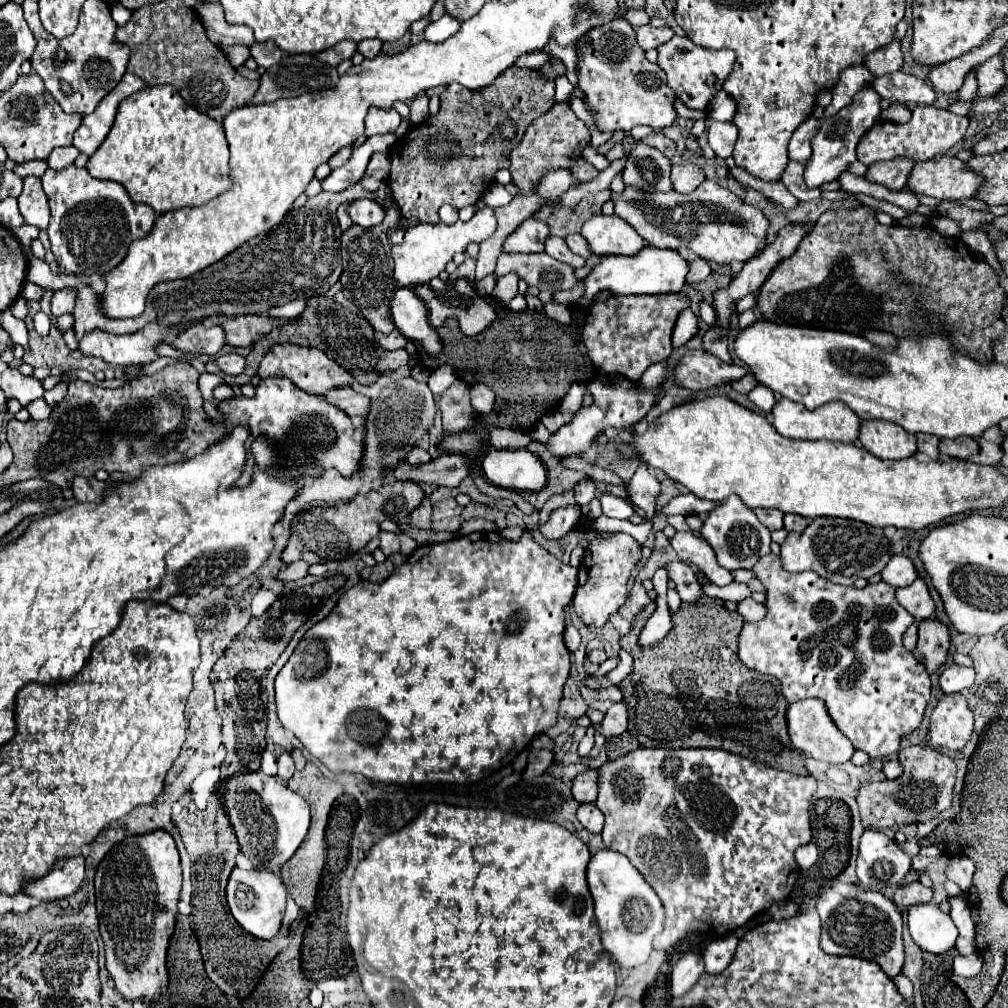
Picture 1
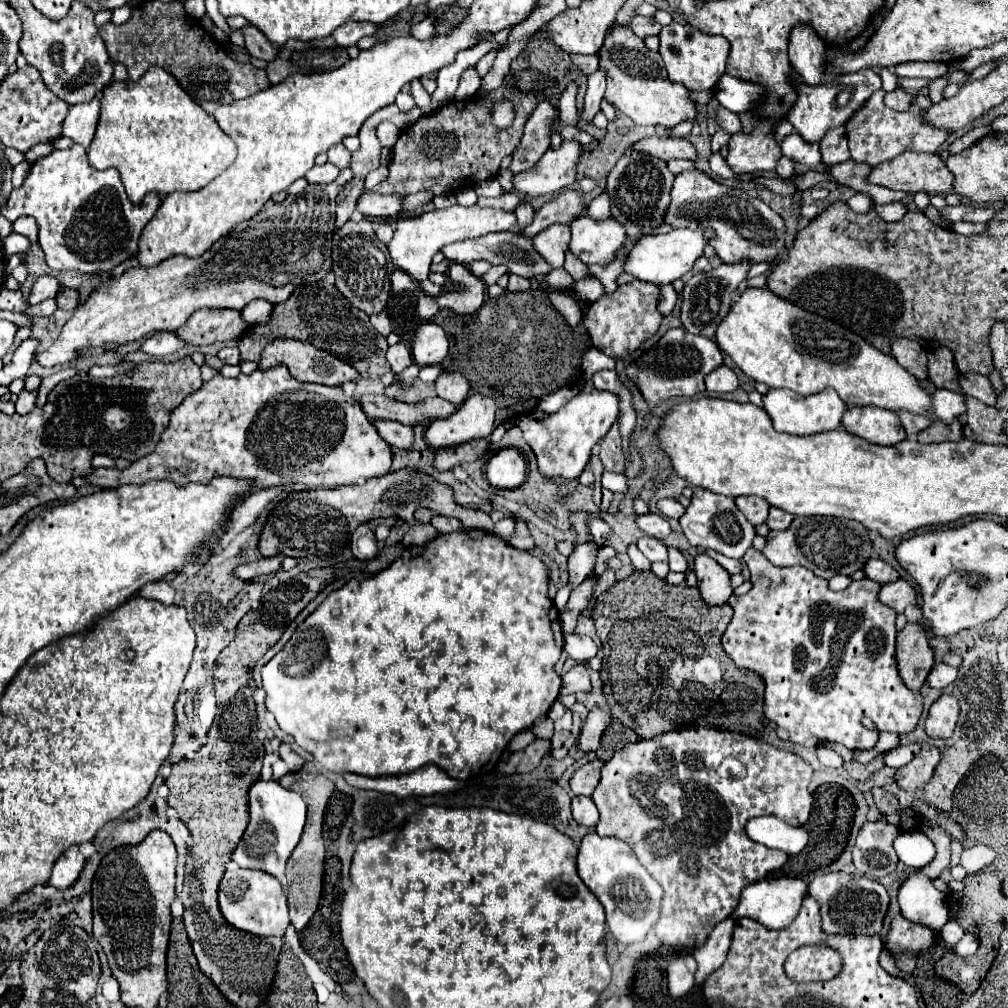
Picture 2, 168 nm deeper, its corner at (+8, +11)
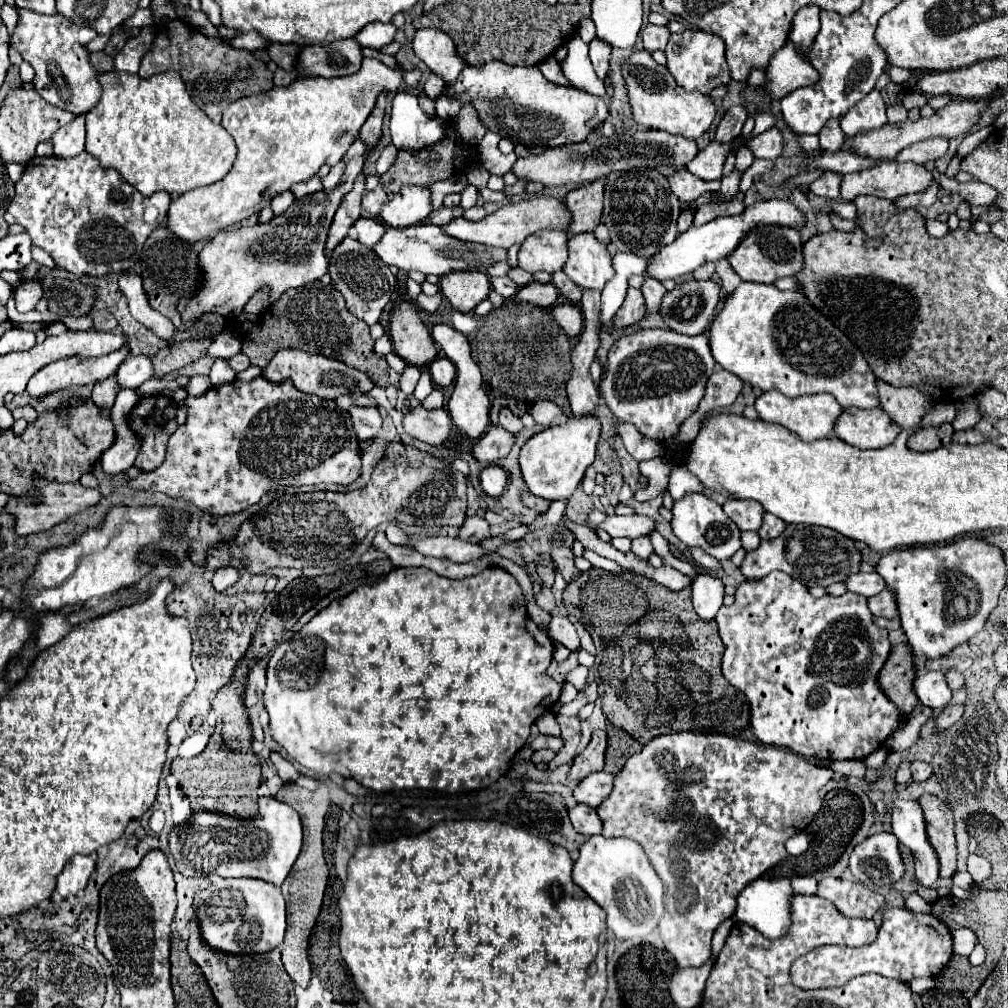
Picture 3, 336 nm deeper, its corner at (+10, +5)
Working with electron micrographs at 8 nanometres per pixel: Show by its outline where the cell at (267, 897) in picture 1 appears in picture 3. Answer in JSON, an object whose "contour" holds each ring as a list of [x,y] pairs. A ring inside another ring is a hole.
{"contour":[[[220,878],[196,898],[196,916],[202,938],[210,948],[224,952],[268,952],[282,944],[286,904],[278,886],[252,878]]]}

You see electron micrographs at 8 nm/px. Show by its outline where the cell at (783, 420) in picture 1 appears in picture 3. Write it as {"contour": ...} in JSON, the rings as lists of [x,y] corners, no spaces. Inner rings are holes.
{"contour":[[[772,390],[772,392],[764,392],[756,400],[754,406],[756,406],[758,416],[762,420],[772,422],[772,424],[782,424],[790,432],[798,434],[800,440],[804,440],[804,442],[814,442],[814,440],[822,440],[822,438],[832,436],[834,424],[836,424],[838,416],[842,414],[842,408],[838,406],[838,402],[830,394],[814,394],[814,396],[788,398],[788,396],[780,394],[778,390]]]}

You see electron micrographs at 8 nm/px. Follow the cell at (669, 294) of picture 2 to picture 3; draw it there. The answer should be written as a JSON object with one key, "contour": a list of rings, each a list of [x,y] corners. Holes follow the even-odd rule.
{"contour":[[[646,278],[644,280],[644,286],[642,286],[642,294],[644,294],[644,298],[646,298],[646,312],[648,314],[658,314],[660,312],[660,302],[662,302],[662,298],[666,296],[666,288],[660,284],[660,282],[656,282],[656,280],[652,280],[652,278]]]}

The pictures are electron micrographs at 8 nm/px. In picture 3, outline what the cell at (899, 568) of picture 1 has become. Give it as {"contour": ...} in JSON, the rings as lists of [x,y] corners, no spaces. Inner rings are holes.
{"contour":[[[858,572],[858,574],[848,576],[846,586],[854,594],[862,594],[862,596],[870,598],[870,596],[876,596],[878,592],[882,592],[886,588],[886,582],[882,582],[882,576],[878,572],[870,572],[870,574]]]}

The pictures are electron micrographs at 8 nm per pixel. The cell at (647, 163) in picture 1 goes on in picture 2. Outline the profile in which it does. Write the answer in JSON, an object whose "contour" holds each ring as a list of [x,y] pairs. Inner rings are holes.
{"contour":[[[628,152],[610,170],[606,194],[610,196],[612,218],[626,228],[626,236],[630,240],[638,242],[644,234],[648,234],[664,224],[664,216],[670,206],[672,182],[674,182],[674,174],[668,170],[664,160],[650,158],[640,152]]]}

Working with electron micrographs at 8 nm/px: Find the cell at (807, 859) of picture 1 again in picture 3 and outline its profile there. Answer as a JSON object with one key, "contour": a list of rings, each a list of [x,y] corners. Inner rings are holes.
{"contour":[[[798,832],[786,840],[786,850],[790,856],[800,856],[802,852],[808,850],[808,842],[810,842],[810,838],[804,832]]]}

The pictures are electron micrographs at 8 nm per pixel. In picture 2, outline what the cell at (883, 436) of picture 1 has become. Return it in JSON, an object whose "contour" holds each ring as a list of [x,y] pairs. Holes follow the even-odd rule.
{"contour":[[[878,406],[848,408],[842,418],[842,426],[846,432],[880,446],[894,446],[906,438],[898,414]]]}

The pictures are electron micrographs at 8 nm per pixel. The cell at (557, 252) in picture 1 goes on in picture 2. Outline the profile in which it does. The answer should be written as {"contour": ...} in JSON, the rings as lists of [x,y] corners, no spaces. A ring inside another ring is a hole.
{"contour":[[[572,252],[566,256],[564,268],[566,268],[566,272],[568,272],[574,280],[584,280],[584,278],[590,278],[590,276],[592,276],[592,274],[588,272],[588,268],[586,268],[584,264],[580,264],[580,260],[576,260],[576,256],[572,256]]]}

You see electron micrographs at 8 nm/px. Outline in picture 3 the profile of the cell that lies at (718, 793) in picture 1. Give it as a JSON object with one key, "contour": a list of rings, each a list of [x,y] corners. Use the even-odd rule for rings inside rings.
{"contour":[[[676,732],[650,740],[614,776],[614,790],[596,808],[604,824],[602,836],[626,836],[640,842],[664,884],[660,936],[680,968],[708,962],[712,934],[724,920],[734,916],[736,896],[746,884],[788,856],[784,842],[812,822],[822,806],[818,790],[832,774],[830,768],[816,766],[784,748],[744,742],[734,736]]]}

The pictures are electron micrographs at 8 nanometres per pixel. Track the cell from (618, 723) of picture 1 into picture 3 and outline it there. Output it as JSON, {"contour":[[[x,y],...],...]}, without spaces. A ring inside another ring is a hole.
{"contour":[[[596,730],[592,734],[590,744],[574,758],[574,764],[570,768],[570,776],[568,778],[572,782],[580,782],[588,774],[602,770],[602,766],[604,766],[604,750],[606,750],[606,732],[604,730]]]}

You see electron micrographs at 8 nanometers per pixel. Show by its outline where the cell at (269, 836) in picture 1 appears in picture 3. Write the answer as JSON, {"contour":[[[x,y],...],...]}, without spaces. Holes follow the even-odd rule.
{"contour":[[[272,798],[258,800],[260,812],[254,820],[232,820],[210,812],[198,812],[188,824],[176,826],[170,832],[170,850],[176,860],[176,868],[184,876],[218,874],[224,878],[260,878],[282,886],[292,864],[302,848],[302,822],[298,812]],[[234,832],[238,832],[234,836]]]}

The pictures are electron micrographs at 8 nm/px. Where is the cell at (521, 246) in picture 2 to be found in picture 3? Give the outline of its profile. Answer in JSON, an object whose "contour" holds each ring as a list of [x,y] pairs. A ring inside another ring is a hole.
{"contour":[[[416,224],[416,226],[408,226],[408,228],[388,228],[386,234],[382,236],[382,240],[374,246],[374,252],[388,266],[396,266],[406,272],[418,270],[422,274],[438,274],[438,276],[454,272],[454,270],[486,272],[492,264],[508,260],[508,254],[504,248],[460,242],[456,238],[442,234],[442,230],[432,224]]]}

